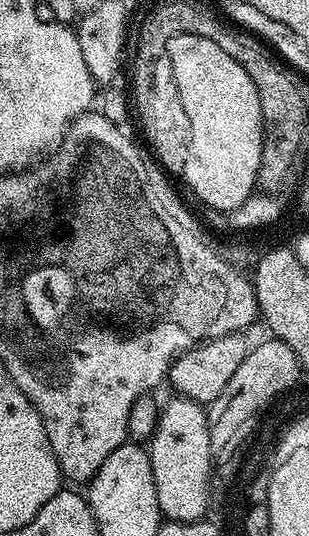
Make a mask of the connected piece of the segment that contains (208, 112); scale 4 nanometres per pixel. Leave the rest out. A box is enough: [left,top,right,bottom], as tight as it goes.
[168,35,263,210]

